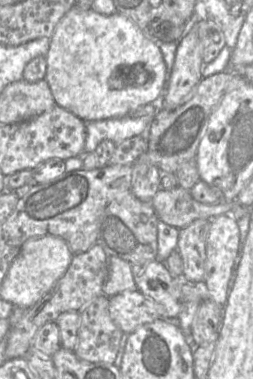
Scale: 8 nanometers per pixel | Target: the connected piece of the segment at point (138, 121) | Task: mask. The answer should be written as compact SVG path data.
M124 116L85 122L84 153L94 152L98 144L103 140L112 141L117 145L125 139L138 135L148 134L149 137L149 128L153 120L153 116Z

